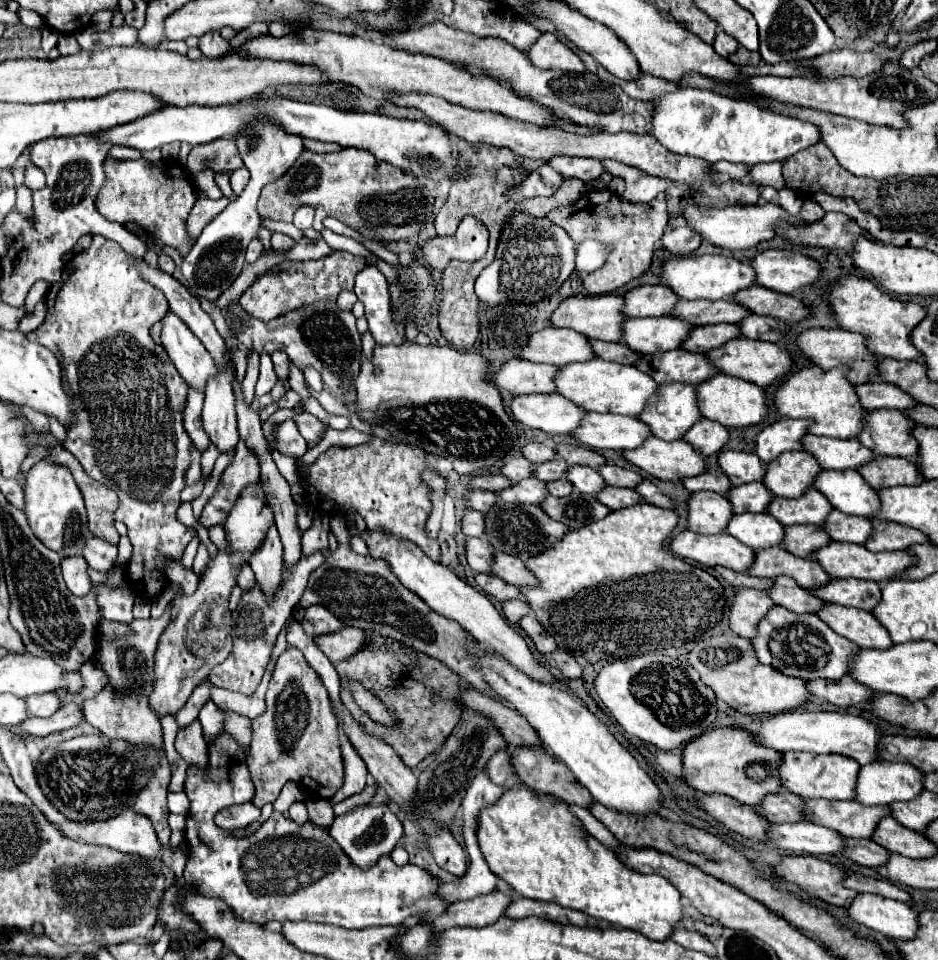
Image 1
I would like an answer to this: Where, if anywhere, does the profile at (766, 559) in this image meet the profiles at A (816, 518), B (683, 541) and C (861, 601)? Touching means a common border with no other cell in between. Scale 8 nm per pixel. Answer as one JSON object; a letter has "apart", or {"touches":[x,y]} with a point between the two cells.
{"A":"apart","B":{"touches":[752,562]},"C":{"touches":[823,586]}}

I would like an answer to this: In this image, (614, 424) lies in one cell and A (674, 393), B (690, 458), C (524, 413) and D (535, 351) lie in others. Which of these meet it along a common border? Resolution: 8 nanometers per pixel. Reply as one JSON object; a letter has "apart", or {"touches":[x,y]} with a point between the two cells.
{"A":{"touches":[647,425]},"B":{"touches":[639,446]},"C":{"touches":[580,423]},"D":"apart"}

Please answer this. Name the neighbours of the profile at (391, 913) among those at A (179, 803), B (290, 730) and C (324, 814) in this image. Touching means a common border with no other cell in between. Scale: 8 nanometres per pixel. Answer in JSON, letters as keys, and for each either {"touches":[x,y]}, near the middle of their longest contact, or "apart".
{"A":{"touches":[188,801]},"B":{"touches":[250,774]},"C":{"touches":[317,824]}}

